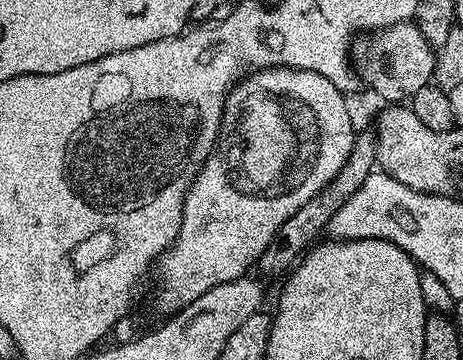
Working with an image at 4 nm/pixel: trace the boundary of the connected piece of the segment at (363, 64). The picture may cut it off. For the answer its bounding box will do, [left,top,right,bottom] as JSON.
[354,23,436,102]

